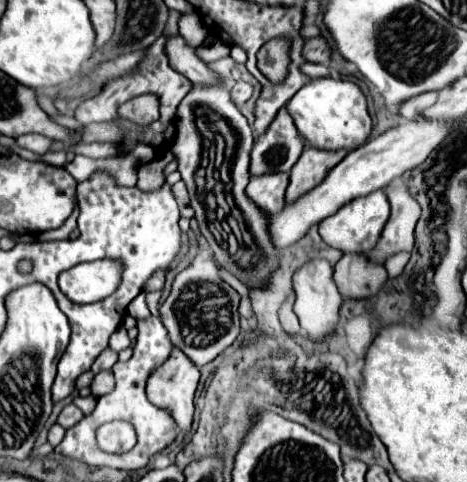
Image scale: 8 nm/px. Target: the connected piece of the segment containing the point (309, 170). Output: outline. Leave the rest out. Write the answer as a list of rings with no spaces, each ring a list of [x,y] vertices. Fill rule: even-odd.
[[[307,146],[291,170],[287,202],[293,202],[315,188],[327,176],[327,172],[345,158],[345,154],[347,150],[319,150],[315,146]]]

